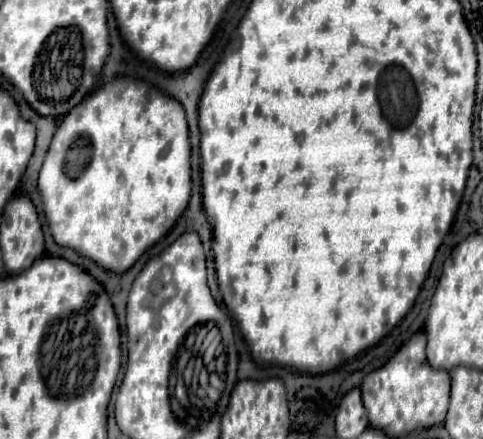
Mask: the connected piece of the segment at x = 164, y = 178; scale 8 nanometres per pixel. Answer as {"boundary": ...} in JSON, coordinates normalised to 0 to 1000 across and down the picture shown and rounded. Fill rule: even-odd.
{"boundary":[[[236,180],[232,189],[207,198],[203,207],[195,207],[190,216],[182,216],[182,226],[174,226],[174,235],[166,235],[166,244],[153,244],[120,285],[112,317],[104,326],[104,339],[95,349],[91,376],[83,385],[83,403],[79,403],[79,431],[87,444],[87,467],[91,467],[91,490],[99,508],[120,508],[120,513],[153,513],[153,508],[224,508],[219,526],[108,526],[108,540],[120,558],[128,563],[145,563],[157,576],[182,585],[186,595],[203,599],[211,613],[219,617],[236,617],[236,622],[257,622],[265,617],[286,590],[290,581],[315,563],[319,554],[327,554],[364,508],[364,499],[381,485],[381,476],[389,472],[393,458],[393,435],[398,435],[398,403],[393,403],[393,298],[389,298],[389,280],[385,280],[385,262],[377,239],[323,207],[319,198],[302,194],[298,185],[282,185],[282,180]]]}

